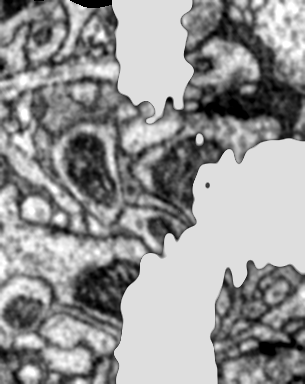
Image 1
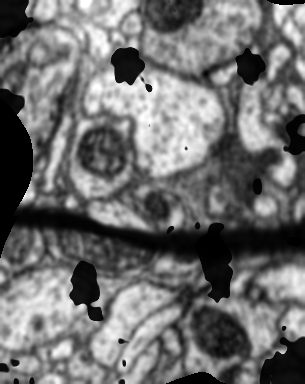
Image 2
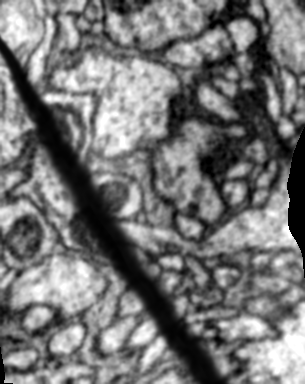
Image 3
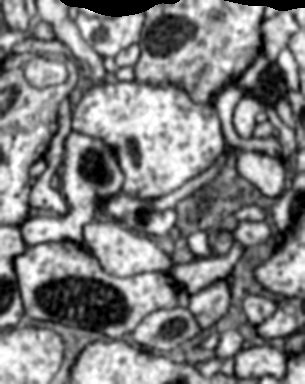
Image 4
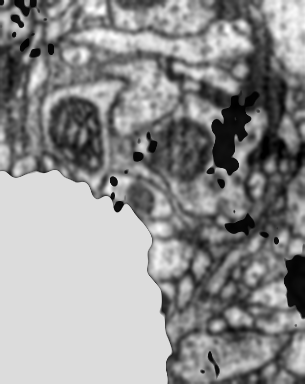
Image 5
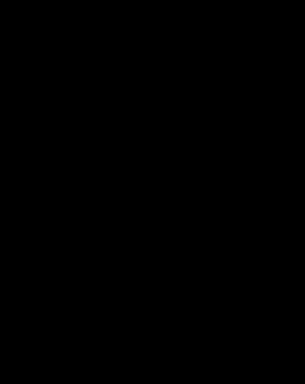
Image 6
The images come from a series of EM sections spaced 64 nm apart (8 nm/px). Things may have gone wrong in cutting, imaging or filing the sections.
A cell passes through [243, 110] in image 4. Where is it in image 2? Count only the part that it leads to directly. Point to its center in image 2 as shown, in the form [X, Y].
[277, 156]

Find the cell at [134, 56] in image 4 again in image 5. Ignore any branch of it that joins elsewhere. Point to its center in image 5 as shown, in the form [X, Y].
[97, 7]

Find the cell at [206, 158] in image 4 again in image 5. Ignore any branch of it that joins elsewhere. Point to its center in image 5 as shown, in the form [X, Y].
[153, 95]

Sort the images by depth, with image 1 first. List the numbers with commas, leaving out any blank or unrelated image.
1, 5, 3, 2, 4

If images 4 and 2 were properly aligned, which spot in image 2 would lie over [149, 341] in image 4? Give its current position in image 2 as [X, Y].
[171, 264]

